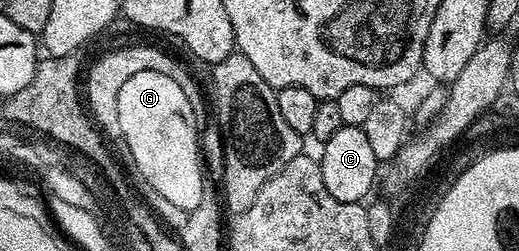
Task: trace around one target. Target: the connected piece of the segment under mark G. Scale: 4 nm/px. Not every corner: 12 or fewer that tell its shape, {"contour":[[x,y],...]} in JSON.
{"contour":[[141,71],[117,95],[150,192],[201,203],[201,124],[183,86]]}

